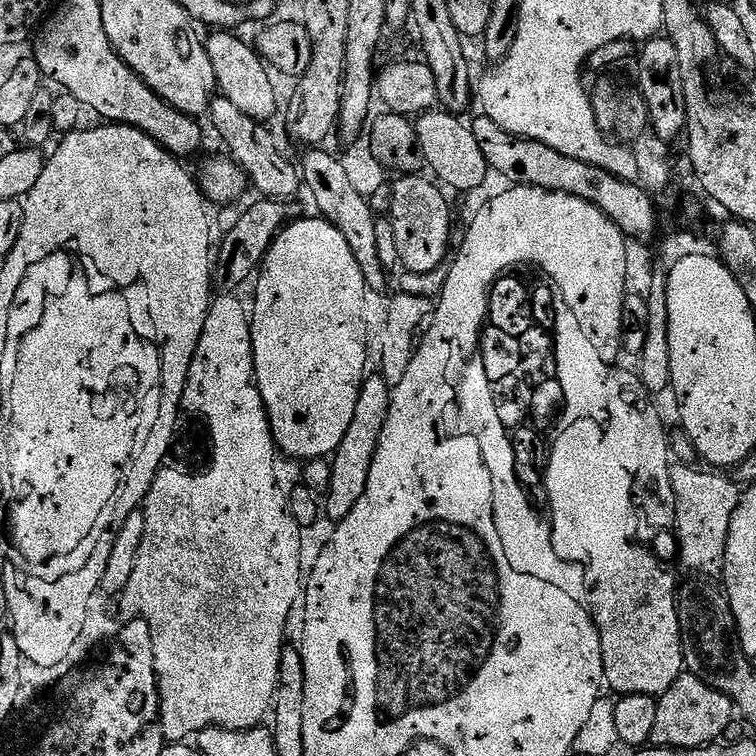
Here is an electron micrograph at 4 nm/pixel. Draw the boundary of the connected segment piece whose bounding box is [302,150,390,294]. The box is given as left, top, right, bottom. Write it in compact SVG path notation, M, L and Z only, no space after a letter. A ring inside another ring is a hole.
M308 150L304 156L304 168L302 164L302 180L312 191L316 199L316 208L323 219L329 220L350 242L350 251L358 262L358 270L362 270L362 278L366 282L369 293L384 292L388 288L389 271L384 263L378 258L378 241L376 241L374 226L376 225L377 213L372 213L370 200L358 194L354 190L353 183L346 178L345 167L339 155L331 156L324 150Z

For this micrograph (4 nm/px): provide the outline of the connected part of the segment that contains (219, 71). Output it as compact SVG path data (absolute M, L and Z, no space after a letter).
M216 30L206 40L219 95L234 102L234 106L238 106L242 114L250 114L250 118L261 122L271 121L271 116L276 112L276 88L272 85L272 76L268 73L267 66L260 61L259 54L236 35L232 30Z

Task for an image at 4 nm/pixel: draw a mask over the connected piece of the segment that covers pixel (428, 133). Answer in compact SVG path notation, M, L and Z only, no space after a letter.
M447 110L425 112L415 121L416 133L420 143L420 153L424 155L424 164L432 167L431 175L445 189L453 188L456 192L472 192L487 182L490 169L486 158L482 158L482 149L478 147L478 141L474 138L471 127L460 120L463 119L459 115Z

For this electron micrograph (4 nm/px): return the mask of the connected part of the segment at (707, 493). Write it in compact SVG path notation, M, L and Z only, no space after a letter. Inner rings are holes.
M676 462L668 469L676 503L674 533L676 532L676 540L680 543L681 562L692 572L712 572L715 568L717 571L718 565L724 559L732 514L742 492L727 475L696 467L691 463Z

